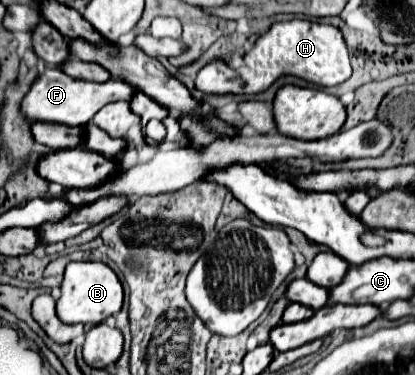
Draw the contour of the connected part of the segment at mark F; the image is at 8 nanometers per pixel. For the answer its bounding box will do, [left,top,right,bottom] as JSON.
[21,67,133,127]

